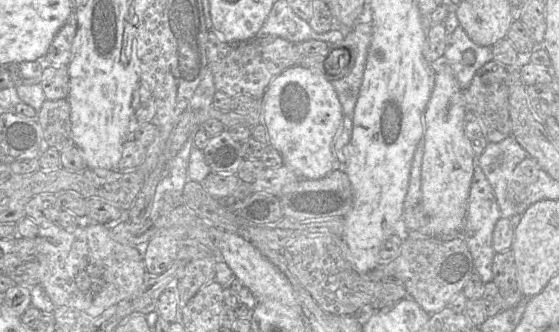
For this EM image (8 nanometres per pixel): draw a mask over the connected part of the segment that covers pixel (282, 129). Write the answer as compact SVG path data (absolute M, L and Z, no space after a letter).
M294 65L279 74L262 96L262 123L267 128L270 144L281 154L283 164L300 178L320 179L336 169L333 140L342 124L343 109L337 93L324 76L303 65Z

